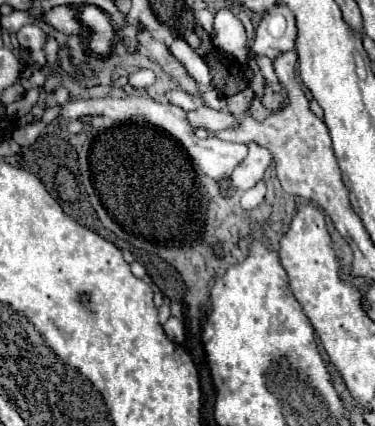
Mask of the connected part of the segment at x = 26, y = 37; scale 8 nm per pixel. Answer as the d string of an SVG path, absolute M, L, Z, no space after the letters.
M24 25L20 31L18 31L18 43L26 49L30 49L30 59L36 63L36 65L44 65L46 61L46 55L44 55L44 31L38 27L38 25Z

